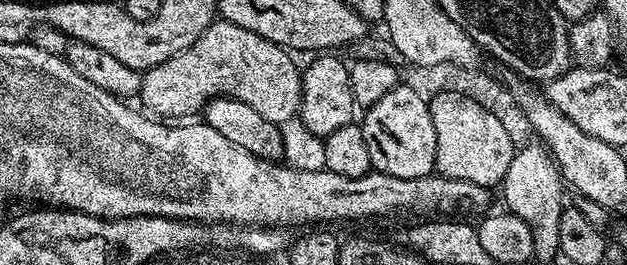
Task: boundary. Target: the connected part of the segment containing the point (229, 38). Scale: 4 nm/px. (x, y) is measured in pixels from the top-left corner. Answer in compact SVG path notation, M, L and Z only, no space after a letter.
M213 21L204 30L202 37L198 37L194 45L190 45L190 49L170 57L170 61L162 61L162 65L154 65L149 71L143 72L138 99L149 107L147 110L153 116L163 117L168 121L184 121L189 117L199 116L208 102L224 95L227 99L246 101L246 105L250 105L250 109L257 111L260 116L266 117L266 121L284 125L287 119L297 118L300 108L302 71L299 66L296 68L296 63L291 58L295 59L285 48L250 29L242 29L242 25Z

